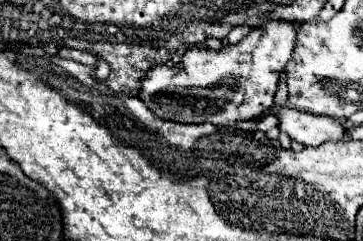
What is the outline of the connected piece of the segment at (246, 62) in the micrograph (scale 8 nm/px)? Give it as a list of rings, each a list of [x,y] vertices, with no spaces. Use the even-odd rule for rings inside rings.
[[[266,20],[262,26],[252,28],[246,38],[242,38],[234,46],[222,46],[220,50],[212,50],[206,46],[194,46],[188,48],[180,64],[174,66],[154,66],[142,80],[138,98],[160,118],[168,118],[172,122],[186,122],[186,124],[220,124],[226,126],[236,120],[250,120],[266,114],[274,104],[274,94],[278,90],[280,74],[284,72],[286,64],[292,60],[292,50],[296,46],[296,34],[298,34],[296,22],[284,22],[284,20]]]

